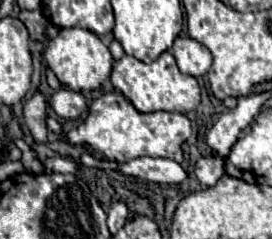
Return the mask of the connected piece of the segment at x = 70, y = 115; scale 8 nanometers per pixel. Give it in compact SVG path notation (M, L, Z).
M58 90L54 92L54 96L50 98L50 106L56 112L58 118L62 120L76 120L84 108L86 108L86 100L80 92L72 92L72 90Z

